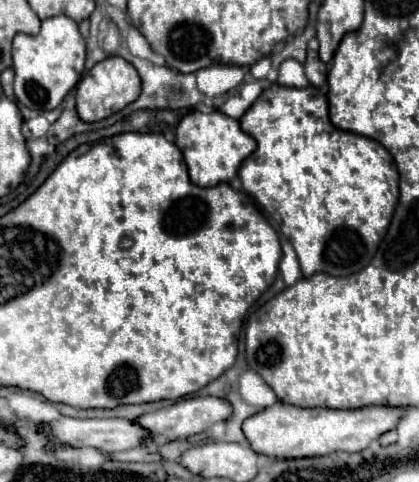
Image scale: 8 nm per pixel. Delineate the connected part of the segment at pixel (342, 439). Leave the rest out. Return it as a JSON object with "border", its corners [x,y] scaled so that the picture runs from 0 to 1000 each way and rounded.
{"border":[[[654,836],[578,878],[578,894],[611,940],[678,952],[764,948],[802,936],[869,936],[912,898],[945,886],[959,849],[869,844],[869,849],[721,849],[683,836]]]}

